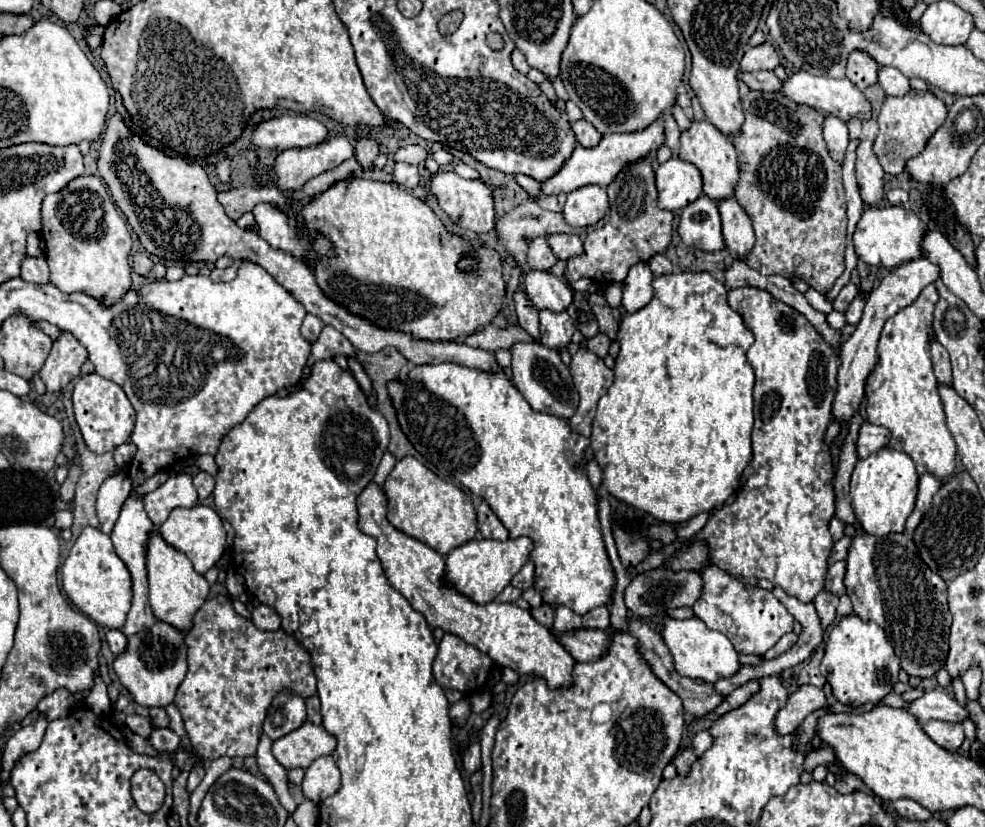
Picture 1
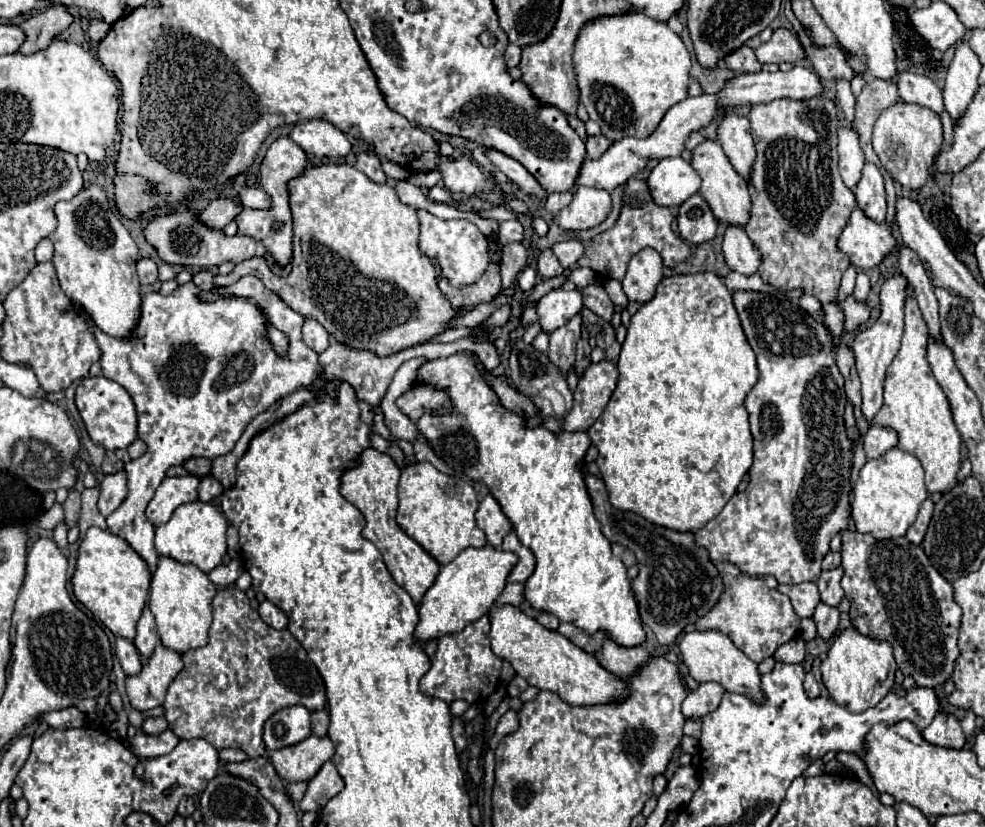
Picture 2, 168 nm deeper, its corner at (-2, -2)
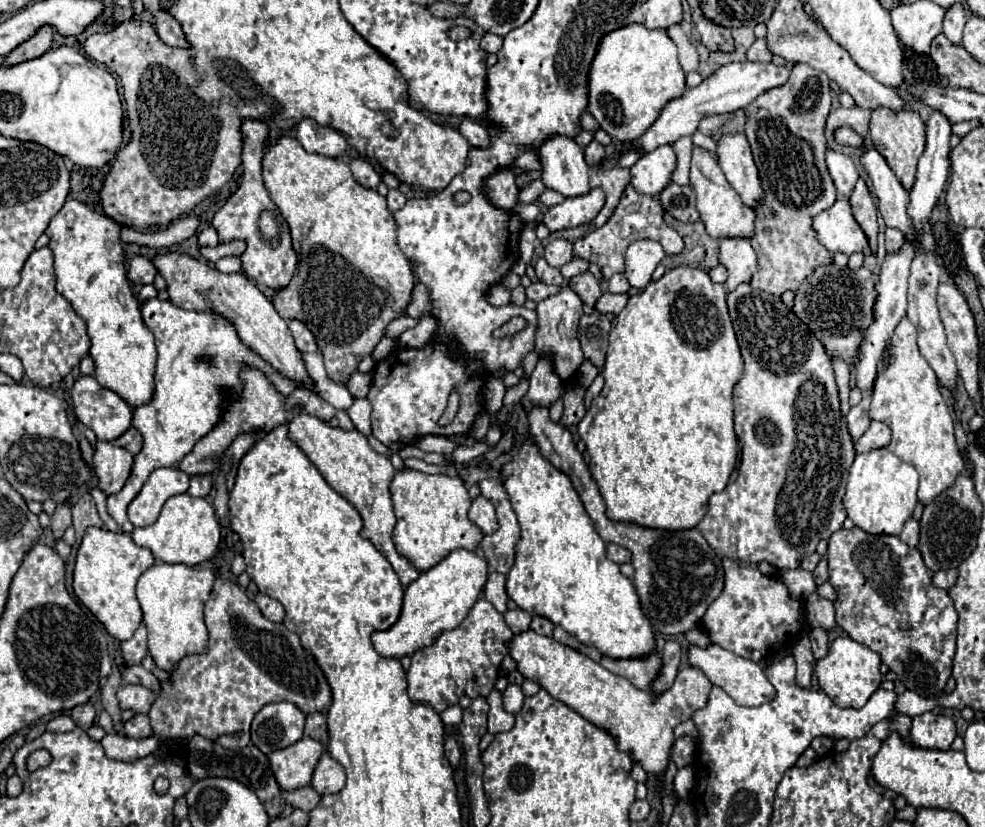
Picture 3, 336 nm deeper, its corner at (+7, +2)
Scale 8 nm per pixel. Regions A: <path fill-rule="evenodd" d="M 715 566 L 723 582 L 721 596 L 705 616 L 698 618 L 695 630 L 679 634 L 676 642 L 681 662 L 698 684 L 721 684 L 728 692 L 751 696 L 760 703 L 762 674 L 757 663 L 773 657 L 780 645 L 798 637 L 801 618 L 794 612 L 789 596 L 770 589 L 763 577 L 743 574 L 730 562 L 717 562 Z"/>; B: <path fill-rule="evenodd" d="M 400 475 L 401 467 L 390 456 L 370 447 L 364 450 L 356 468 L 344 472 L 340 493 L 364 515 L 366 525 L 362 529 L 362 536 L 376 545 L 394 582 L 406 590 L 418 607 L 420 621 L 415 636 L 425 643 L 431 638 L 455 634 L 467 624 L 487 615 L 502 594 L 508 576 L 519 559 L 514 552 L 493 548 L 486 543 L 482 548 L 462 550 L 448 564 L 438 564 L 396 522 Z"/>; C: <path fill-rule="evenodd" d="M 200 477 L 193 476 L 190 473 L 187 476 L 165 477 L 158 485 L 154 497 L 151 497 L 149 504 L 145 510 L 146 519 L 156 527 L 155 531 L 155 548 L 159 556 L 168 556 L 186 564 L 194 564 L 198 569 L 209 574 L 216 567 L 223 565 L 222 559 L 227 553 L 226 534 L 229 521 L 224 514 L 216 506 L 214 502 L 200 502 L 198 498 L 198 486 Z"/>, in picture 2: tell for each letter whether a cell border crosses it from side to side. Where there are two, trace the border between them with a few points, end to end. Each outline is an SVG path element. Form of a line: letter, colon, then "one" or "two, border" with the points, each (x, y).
A: two, border (695, 629), (721, 631), (756, 663)
B: two, border (441, 565), (437, 576), (421, 597), (418, 607)
C: two, border (198, 499), (182, 503), (166, 521), (156, 527)

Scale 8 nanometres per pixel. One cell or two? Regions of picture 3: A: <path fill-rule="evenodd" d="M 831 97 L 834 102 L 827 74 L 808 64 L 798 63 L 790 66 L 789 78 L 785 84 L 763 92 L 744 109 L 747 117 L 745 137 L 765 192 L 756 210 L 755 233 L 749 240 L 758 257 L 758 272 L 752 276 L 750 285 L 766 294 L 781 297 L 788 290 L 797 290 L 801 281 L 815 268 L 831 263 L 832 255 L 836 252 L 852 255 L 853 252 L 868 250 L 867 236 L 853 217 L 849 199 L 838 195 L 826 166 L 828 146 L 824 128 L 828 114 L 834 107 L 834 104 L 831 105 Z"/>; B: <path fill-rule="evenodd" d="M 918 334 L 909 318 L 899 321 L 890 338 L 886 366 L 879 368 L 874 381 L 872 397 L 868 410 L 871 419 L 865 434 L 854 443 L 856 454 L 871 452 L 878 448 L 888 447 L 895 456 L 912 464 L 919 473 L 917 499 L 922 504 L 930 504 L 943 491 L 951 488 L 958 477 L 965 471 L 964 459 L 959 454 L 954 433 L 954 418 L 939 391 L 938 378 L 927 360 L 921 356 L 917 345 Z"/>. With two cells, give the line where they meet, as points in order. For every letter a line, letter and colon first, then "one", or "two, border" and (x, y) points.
A: two, border (838, 195), (830, 205), (812, 218), (811, 223), (816, 239), (832, 254)
B: two, border (871, 421), (882, 421), (891, 430), (888, 446)

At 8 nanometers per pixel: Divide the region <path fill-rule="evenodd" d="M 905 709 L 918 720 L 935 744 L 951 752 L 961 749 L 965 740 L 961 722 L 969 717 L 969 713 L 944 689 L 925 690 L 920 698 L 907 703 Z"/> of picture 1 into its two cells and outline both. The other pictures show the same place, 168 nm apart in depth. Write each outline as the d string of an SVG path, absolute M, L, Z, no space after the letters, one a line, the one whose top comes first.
M938 687L925 690L920 698L907 703L905 709L918 720L920 725L932 720L962 722L969 717L965 707L961 706L954 697L946 694L944 689Z
M932 720L923 724L922 729L935 744L951 752L959 751L965 740L965 732L961 722Z

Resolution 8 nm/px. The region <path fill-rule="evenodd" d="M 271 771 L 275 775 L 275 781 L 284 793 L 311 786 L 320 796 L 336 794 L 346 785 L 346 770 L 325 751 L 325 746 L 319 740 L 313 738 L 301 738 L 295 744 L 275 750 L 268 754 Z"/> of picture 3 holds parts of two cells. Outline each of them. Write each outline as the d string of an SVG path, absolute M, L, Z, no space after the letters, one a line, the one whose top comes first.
M301 738L295 744L268 754L275 781L284 793L309 786L317 761L325 746L313 738Z
M324 751L317 761L310 786L323 797L340 792L345 785L346 770L327 751Z

